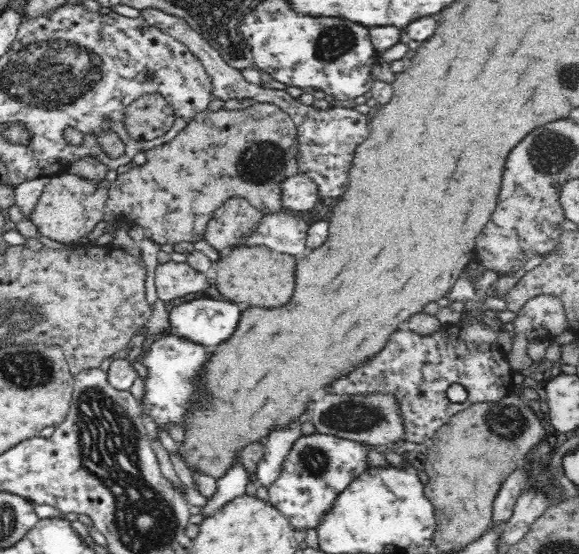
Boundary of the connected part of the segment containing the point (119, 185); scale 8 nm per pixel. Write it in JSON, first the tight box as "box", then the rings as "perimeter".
{"box":[104,103,299,246],"perimeter":[[[253,103],[252,106],[245,108],[245,110],[227,110],[227,108],[220,110],[206,109],[189,121],[185,129],[180,131],[173,140],[146,151],[146,162],[142,166],[133,166],[125,174],[118,174],[117,178],[113,182],[110,182],[110,188],[106,190],[104,206],[125,224],[130,224],[131,226],[137,224],[137,226],[141,226],[145,230],[145,237],[161,246],[165,244],[174,245],[182,241],[196,243],[202,239],[205,240],[208,222],[212,220],[212,216],[216,210],[220,209],[229,198],[247,199],[251,205],[267,215],[280,212],[282,210],[280,203],[280,184],[283,180],[299,173],[297,161],[295,161],[295,155],[298,151],[297,128],[293,125],[293,120],[283,110],[273,104]]]}

